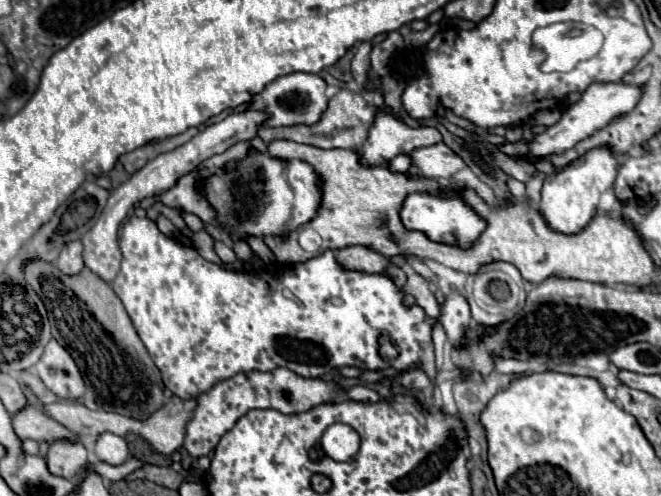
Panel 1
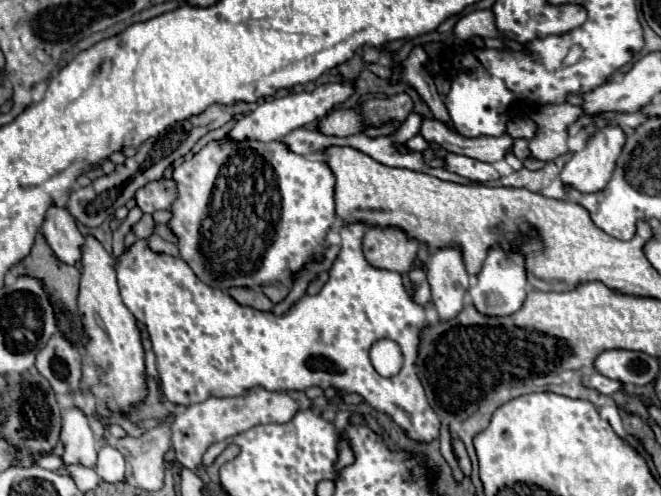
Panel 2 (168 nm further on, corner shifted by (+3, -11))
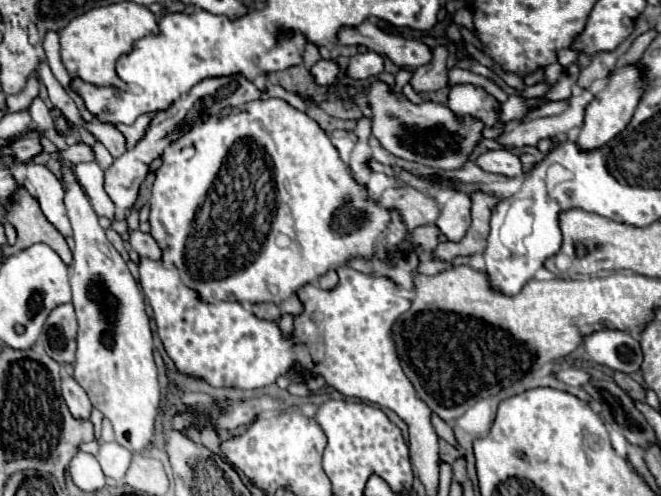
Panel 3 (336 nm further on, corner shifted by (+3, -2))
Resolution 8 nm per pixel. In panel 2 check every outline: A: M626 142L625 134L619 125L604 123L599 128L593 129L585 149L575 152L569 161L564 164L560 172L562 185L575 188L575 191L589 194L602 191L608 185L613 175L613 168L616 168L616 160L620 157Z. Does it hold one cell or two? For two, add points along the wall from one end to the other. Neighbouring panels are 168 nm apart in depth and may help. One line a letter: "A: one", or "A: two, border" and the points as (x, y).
A: one

